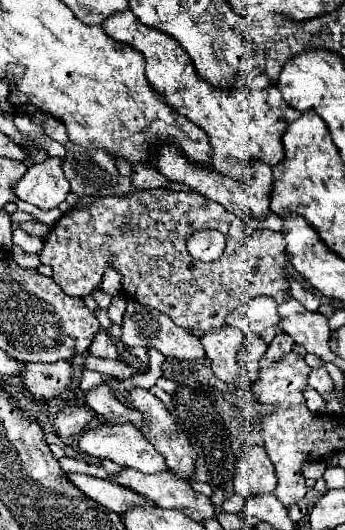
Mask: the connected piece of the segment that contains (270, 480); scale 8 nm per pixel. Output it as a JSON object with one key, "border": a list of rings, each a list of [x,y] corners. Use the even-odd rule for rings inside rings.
{"border":[[[251,444],[239,456],[239,472],[235,476],[235,492],[249,500],[257,494],[271,494],[275,492],[277,478],[271,460],[263,446]]]}

